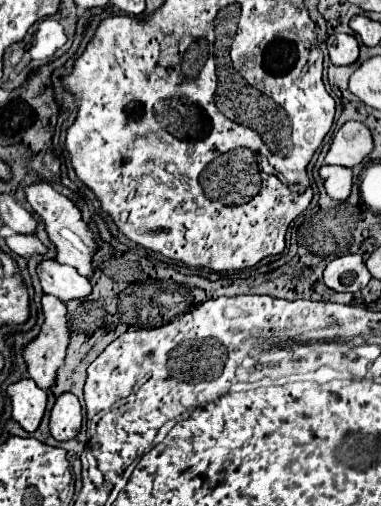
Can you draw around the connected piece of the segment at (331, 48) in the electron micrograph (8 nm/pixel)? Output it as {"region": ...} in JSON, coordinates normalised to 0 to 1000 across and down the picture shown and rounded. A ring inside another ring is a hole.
{"region":[[[871,65],[856,81],[866,121],[877,128],[919,128],[940,117],[940,81],[908,65]]]}

